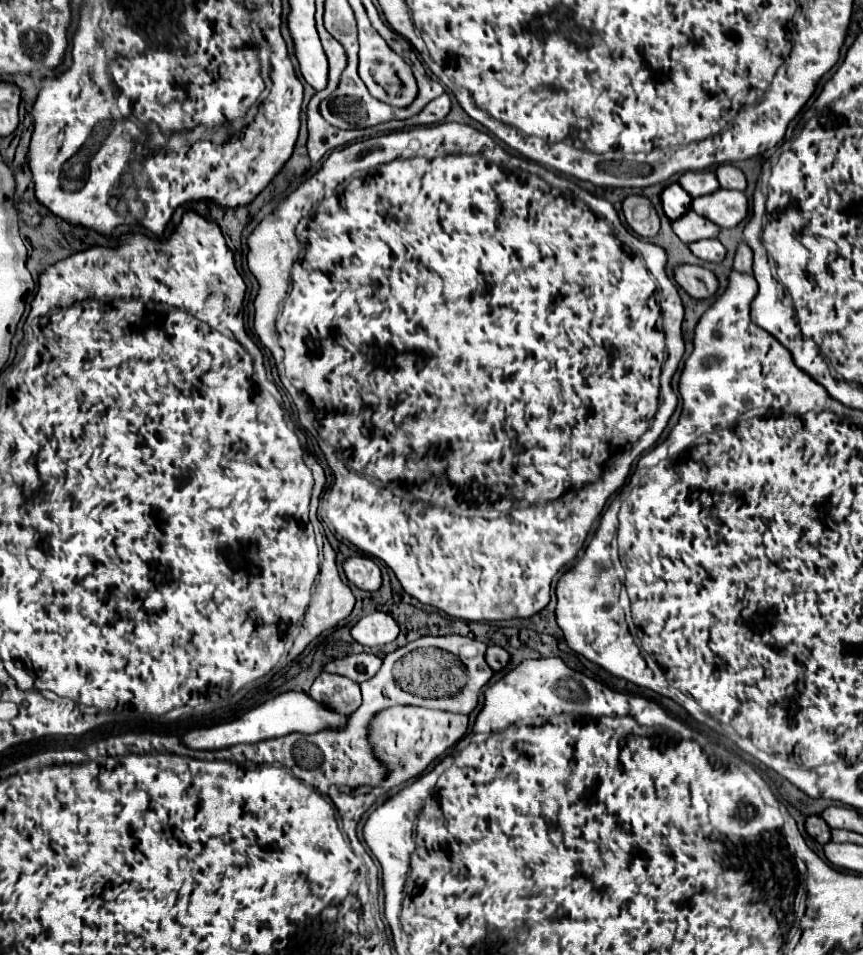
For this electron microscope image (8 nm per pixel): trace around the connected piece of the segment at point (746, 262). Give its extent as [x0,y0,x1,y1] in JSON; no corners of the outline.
[733,242,753,274]

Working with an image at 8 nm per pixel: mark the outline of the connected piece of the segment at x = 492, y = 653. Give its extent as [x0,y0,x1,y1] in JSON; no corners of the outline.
[485,646,509,670]

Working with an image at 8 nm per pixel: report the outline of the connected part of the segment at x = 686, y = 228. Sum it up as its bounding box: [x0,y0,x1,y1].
[673,210,719,242]

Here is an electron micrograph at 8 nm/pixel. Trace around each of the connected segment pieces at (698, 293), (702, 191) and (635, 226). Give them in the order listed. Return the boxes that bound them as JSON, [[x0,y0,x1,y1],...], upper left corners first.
[[675,264,719,300],[679,172,721,198],[623,196,659,238]]

